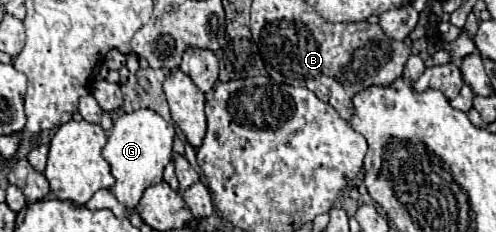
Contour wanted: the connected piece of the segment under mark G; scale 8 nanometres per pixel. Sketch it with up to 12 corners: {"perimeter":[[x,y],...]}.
{"perimeter":[[148,109],[114,121],[102,153],[128,211],[162,183],[174,125]]}

